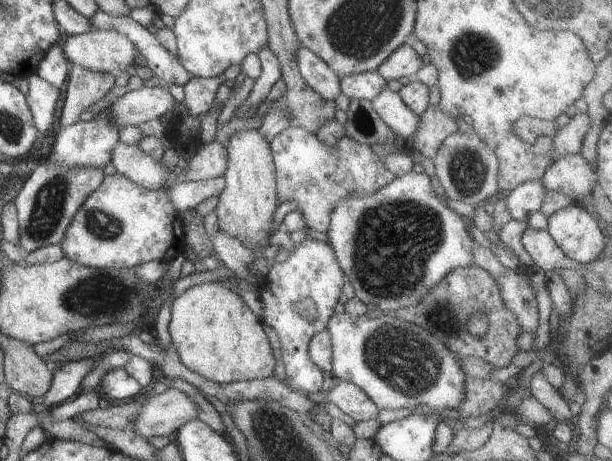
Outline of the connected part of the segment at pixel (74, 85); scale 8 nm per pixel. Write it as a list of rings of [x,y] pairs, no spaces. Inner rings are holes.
[[[71,64],[65,89],[65,102],[59,115],[60,127],[66,128],[79,122],[83,111],[89,109],[93,103],[101,101],[114,86],[115,77],[110,73],[94,72]]]

